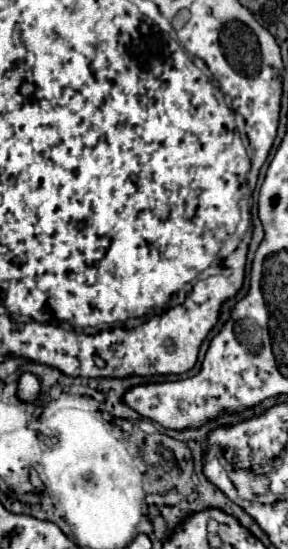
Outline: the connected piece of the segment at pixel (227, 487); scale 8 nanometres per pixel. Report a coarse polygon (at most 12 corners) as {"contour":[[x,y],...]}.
{"contour":[[204,461],[202,469],[228,499],[240,503],[236,485],[220,461]]}

